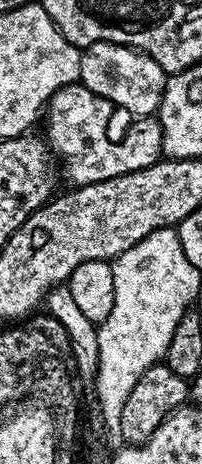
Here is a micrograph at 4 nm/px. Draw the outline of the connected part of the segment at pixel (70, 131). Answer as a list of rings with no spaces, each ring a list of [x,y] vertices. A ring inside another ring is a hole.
[[[79,82],[59,88],[49,98],[42,113],[42,136],[52,149],[62,169],[63,179],[65,176],[69,185],[79,186],[102,182],[106,178],[118,178],[161,159],[162,126],[155,115],[133,119],[121,140],[111,140],[108,137],[108,123],[112,120],[112,112],[114,105],[109,100],[94,94],[94,90]]]

